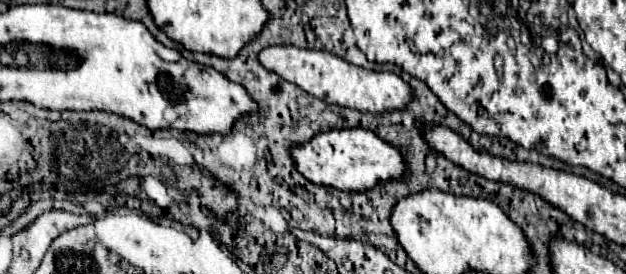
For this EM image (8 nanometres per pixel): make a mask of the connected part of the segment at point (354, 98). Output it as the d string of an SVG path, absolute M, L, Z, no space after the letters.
M267 46L259 52L259 62L265 70L275 72L283 80L303 88L307 94L327 104L337 104L361 112L385 112L405 108L405 102L409 102L409 86L397 74L365 70L323 50L303 50L297 46Z

